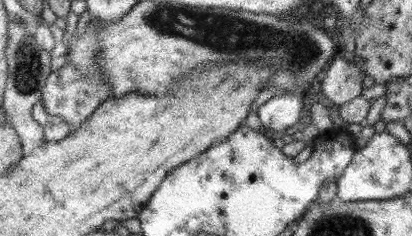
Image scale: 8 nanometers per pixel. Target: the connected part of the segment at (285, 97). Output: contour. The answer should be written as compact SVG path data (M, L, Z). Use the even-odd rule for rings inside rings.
M281 92L265 101L256 114L267 129L281 134L287 127L299 122L304 107L303 94L297 92Z

